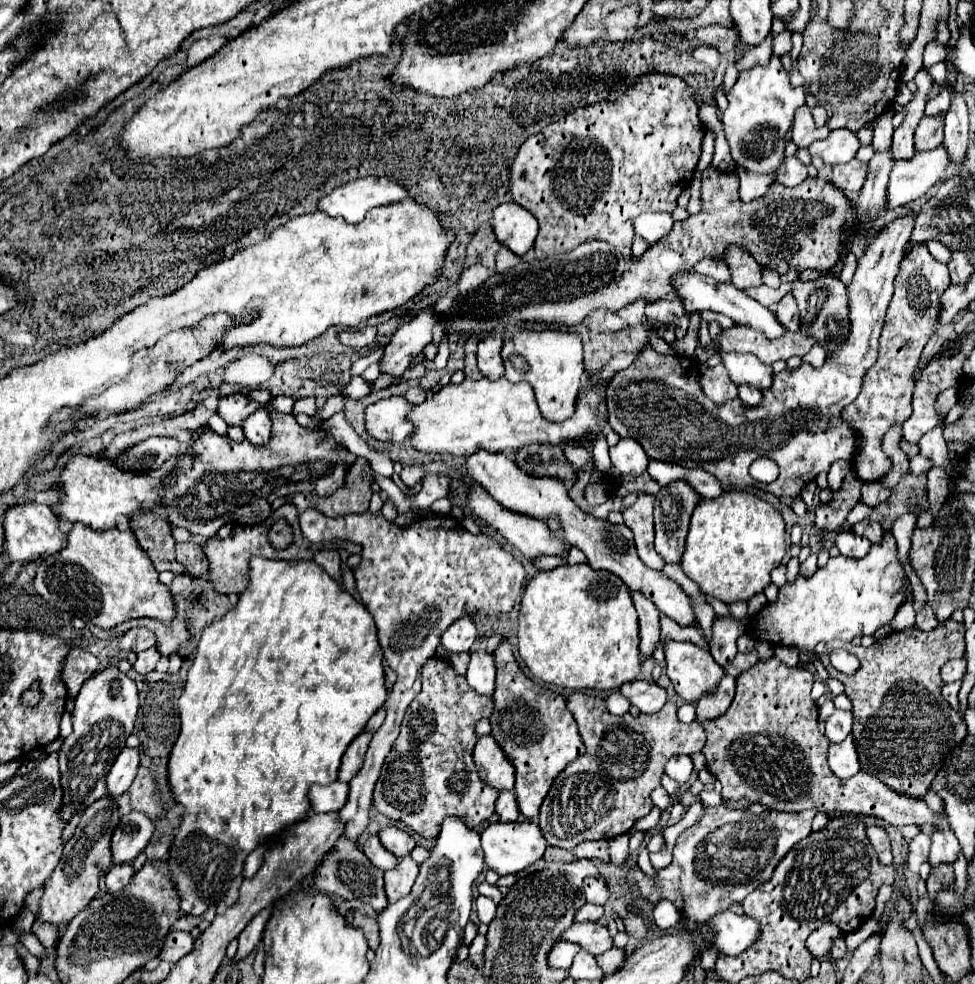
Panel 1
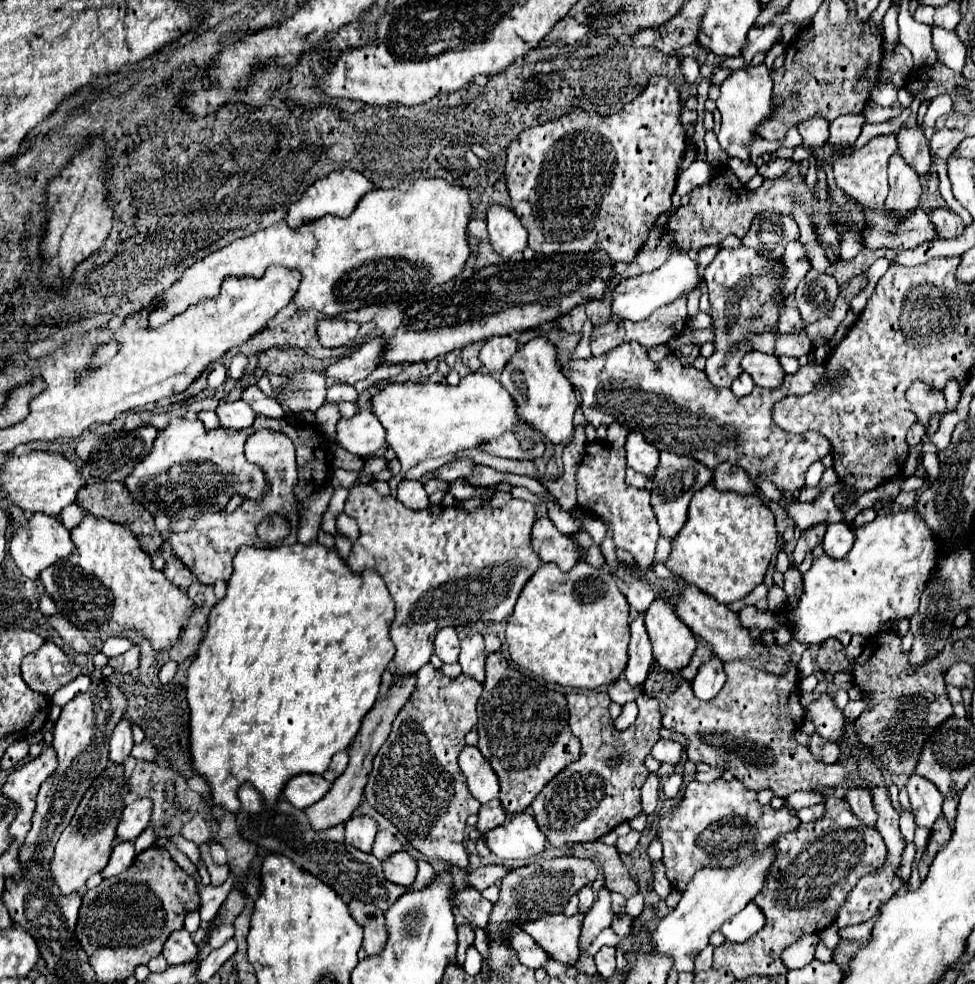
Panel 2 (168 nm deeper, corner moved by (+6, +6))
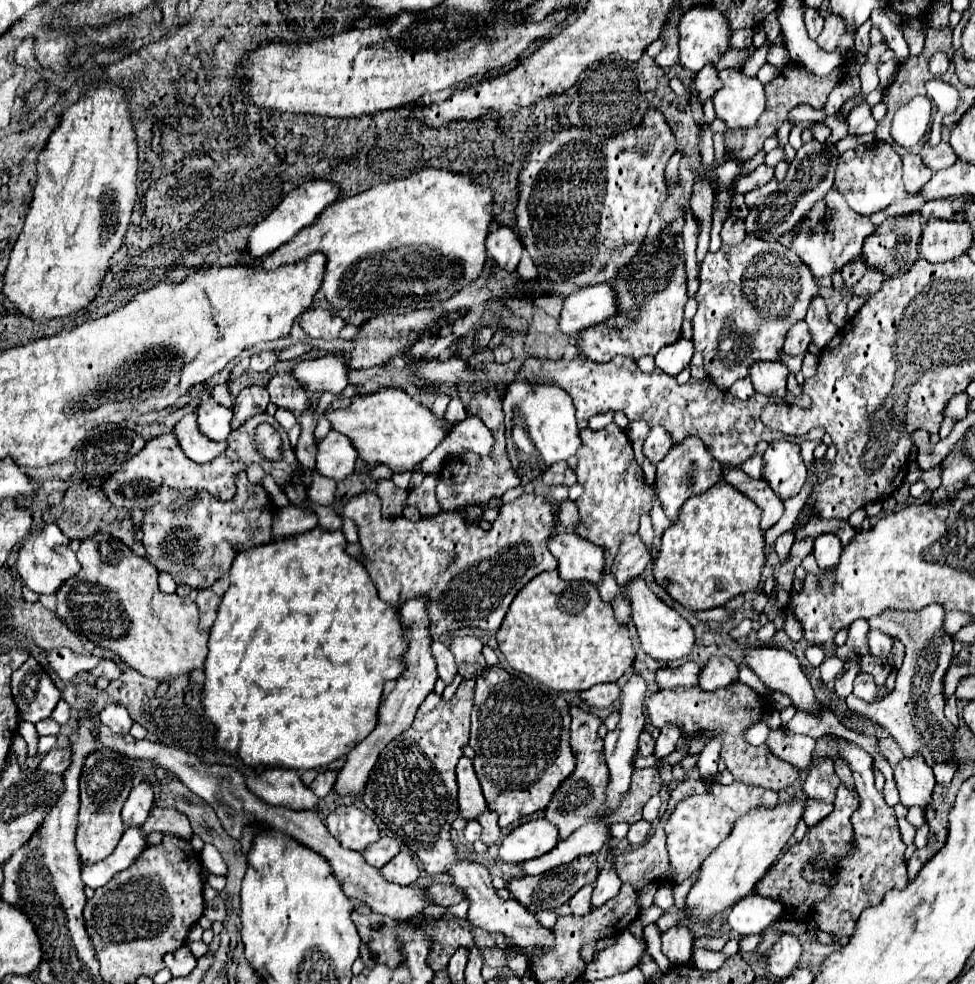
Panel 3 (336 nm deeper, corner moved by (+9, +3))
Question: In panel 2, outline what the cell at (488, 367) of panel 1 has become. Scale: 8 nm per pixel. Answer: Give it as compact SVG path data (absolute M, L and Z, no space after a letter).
M498 335L486 341L486 345L480 351L480 361L490 373L502 371L506 361L514 355L518 343L510 335Z

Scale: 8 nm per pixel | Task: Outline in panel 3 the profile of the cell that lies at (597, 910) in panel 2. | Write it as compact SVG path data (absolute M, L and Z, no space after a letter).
M609 848L609 850L607 850L605 866L601 868L601 872L599 872L597 880L595 880L595 890L593 890L593 898L591 898L593 908L599 908L599 906L605 904L607 900L615 898L617 892L619 892L619 888L621 888L621 880L619 880L619 876L617 876L615 868L613 868L613 866L615 866L615 858L617 858L615 850Z

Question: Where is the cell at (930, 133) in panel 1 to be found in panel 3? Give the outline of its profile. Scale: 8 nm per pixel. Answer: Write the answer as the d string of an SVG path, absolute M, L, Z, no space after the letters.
M905 154L903 156L903 184L907 192L917 192L923 184L929 182L933 172L921 164L921 158L917 154Z

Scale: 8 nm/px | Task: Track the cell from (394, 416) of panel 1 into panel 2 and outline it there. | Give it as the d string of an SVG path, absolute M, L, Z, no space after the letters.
M360 409L354 417L338 421L336 439L346 451L370 457L386 445L386 429L372 415L372 409Z

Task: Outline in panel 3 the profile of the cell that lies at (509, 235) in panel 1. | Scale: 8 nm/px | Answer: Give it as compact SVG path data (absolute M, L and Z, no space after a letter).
M501 226L487 236L487 254L497 262L499 268L515 272L523 254L523 244L509 226Z

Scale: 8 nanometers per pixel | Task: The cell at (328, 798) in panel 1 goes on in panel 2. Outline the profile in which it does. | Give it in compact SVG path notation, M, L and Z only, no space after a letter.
M296 775L292 781L284 787L284 797L298 809L306 809L320 801L328 791L330 783L322 775Z

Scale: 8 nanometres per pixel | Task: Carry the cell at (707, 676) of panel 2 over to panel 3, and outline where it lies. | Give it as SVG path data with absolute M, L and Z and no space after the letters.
M715 654L709 658L707 666L701 670L699 686L703 690L725 688L731 682L735 682L737 676L739 676L739 668L735 666L735 662L725 654Z

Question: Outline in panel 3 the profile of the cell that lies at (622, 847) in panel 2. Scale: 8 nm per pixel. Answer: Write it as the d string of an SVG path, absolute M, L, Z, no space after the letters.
M639 820L639 822L631 824L631 826L629 826L629 834L627 834L629 844L641 844L641 842L647 838L649 828L651 828L651 824L649 824L647 820Z

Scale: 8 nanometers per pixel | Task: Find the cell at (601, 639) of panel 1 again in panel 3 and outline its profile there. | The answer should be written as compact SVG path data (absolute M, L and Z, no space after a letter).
M557 570L541 572L525 588L521 588L509 606L509 612L505 614L505 620L495 638L499 642L499 650L513 670L527 674L541 684L551 686L553 690L581 692L595 684L617 682L631 670L635 662L629 630L617 624L613 608L601 600L599 590L589 582L565 582L559 578Z

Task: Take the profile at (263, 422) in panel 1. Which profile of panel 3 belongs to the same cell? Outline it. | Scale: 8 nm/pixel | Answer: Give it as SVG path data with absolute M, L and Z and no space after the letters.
M207 398L197 404L197 426L203 436L209 440L225 440L231 434L233 412L219 406L213 398Z

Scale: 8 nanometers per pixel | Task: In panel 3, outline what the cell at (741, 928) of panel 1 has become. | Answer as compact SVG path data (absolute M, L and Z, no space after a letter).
M749 894L733 906L727 924L735 932L749 936L749 934L763 932L769 924L779 920L783 914L785 914L785 906L781 904L781 900Z

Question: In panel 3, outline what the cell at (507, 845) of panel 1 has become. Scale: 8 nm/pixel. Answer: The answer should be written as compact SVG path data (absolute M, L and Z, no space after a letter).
M545 818L529 820L517 826L499 846L499 856L505 862L521 862L547 854L559 844L559 834L555 824Z

